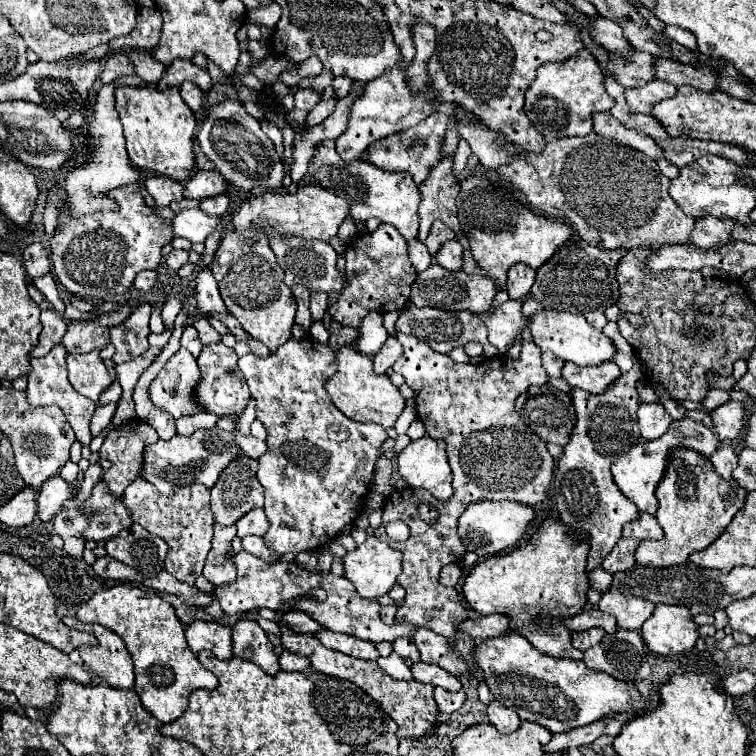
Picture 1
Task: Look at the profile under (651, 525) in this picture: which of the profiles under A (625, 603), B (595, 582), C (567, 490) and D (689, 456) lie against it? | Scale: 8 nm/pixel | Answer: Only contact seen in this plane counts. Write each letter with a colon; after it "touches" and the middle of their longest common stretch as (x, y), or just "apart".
A: apart
B: apart
C: touches (629, 522)
D: touches (660, 527)

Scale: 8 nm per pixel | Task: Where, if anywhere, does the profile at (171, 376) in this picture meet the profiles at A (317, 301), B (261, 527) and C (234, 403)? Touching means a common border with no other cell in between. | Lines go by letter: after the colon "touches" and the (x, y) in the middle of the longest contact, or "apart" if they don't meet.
A: apart
B: apart
C: touches (198, 385)

